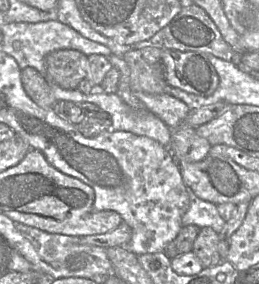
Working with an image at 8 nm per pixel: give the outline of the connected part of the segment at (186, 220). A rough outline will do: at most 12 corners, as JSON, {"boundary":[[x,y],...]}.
{"boundary":[[190,188],[190,206],[182,227],[210,227],[219,233],[226,221],[217,205],[200,199]]}

